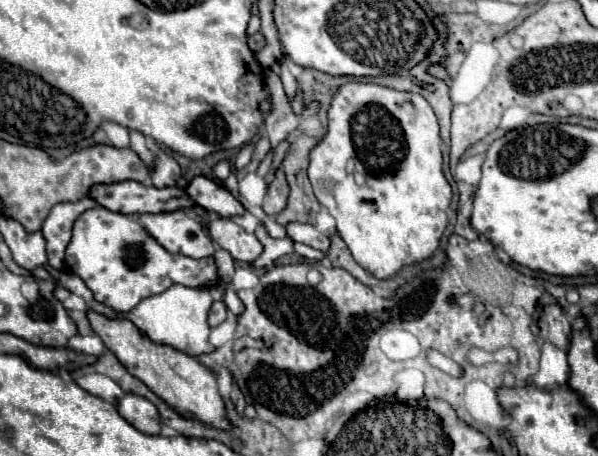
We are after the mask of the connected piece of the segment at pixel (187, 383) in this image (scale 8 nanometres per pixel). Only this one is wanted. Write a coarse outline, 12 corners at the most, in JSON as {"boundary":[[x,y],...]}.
{"boundary":[[87,310],[119,362],[181,414],[229,428],[217,378],[129,318]]}

